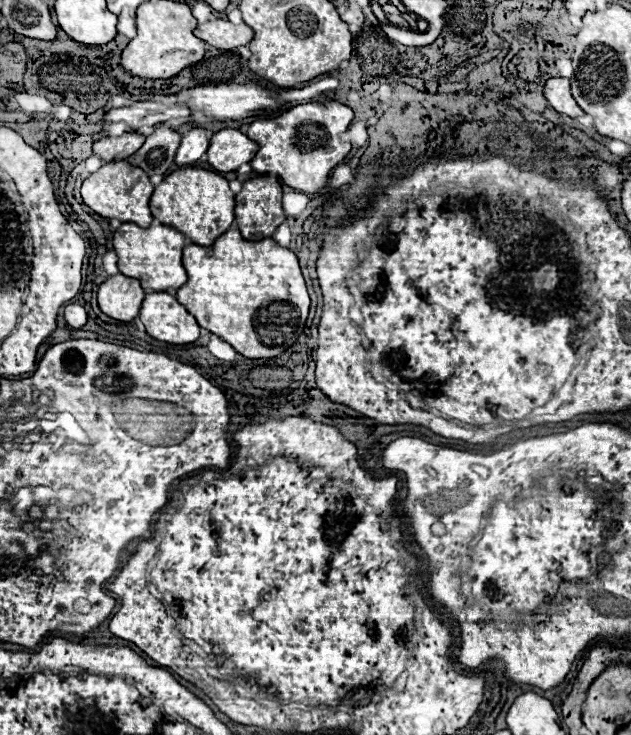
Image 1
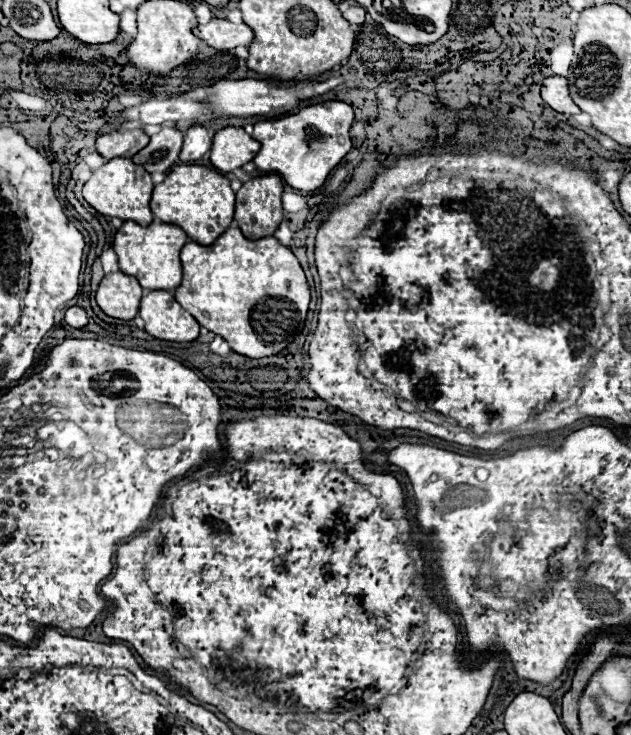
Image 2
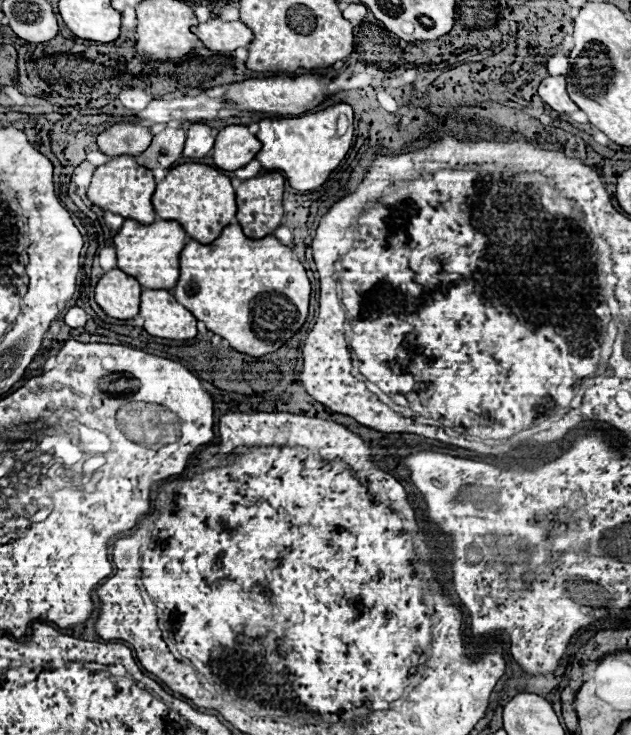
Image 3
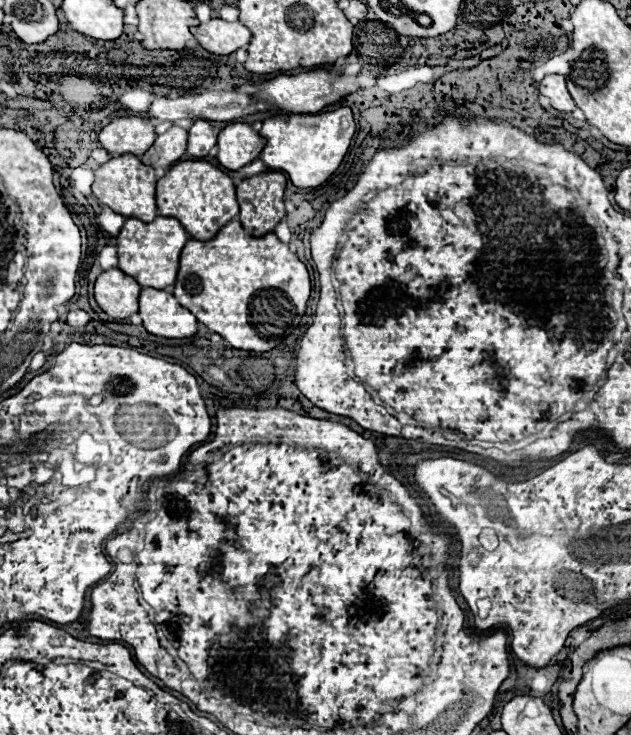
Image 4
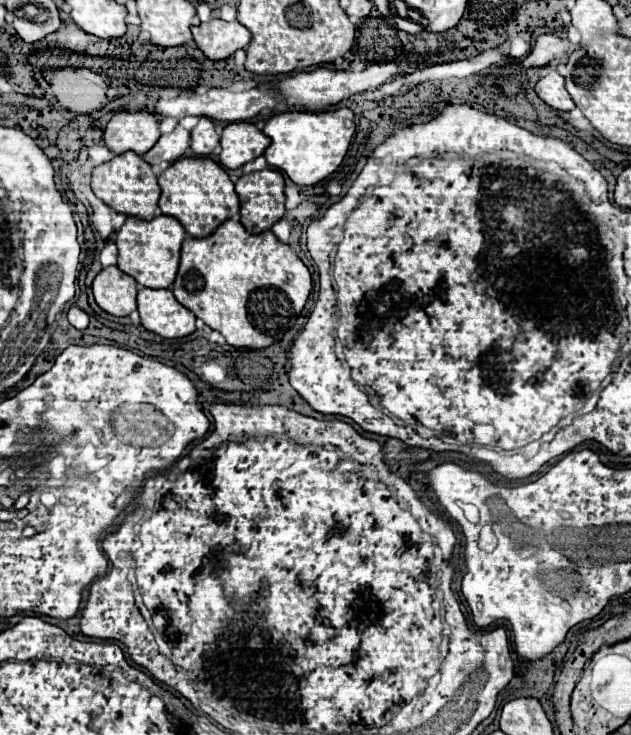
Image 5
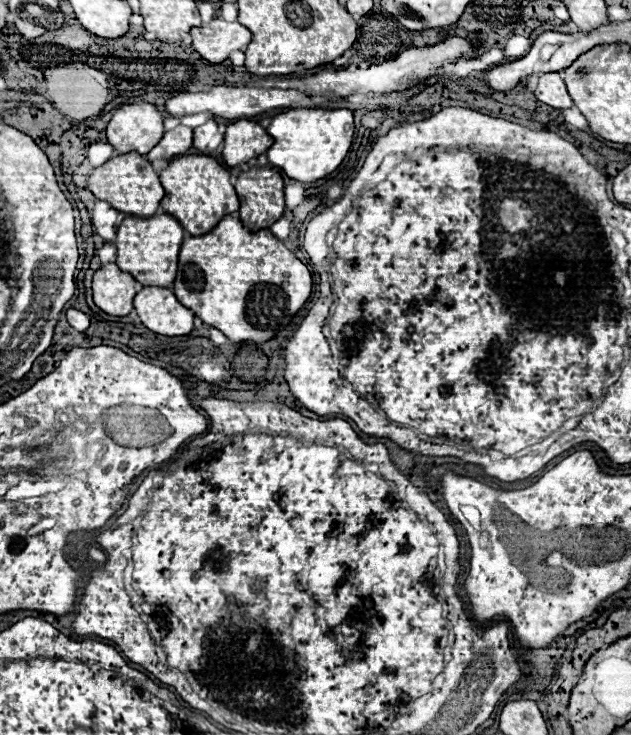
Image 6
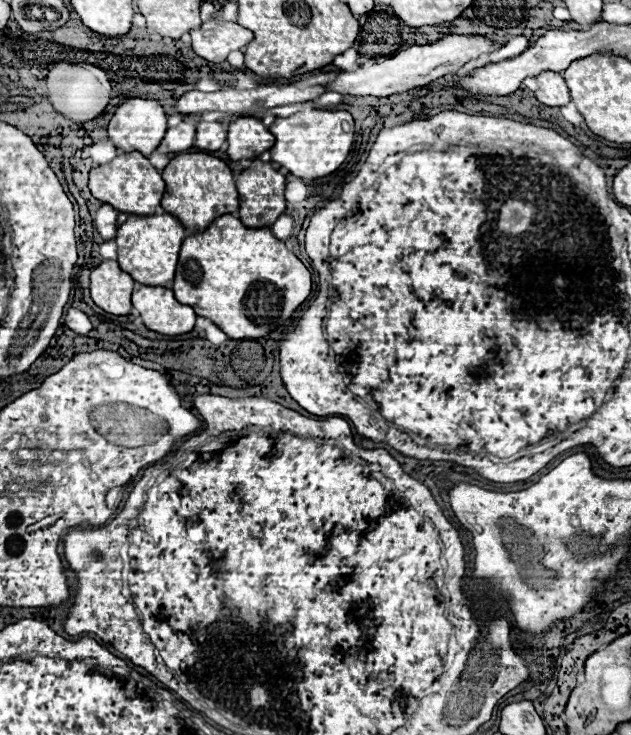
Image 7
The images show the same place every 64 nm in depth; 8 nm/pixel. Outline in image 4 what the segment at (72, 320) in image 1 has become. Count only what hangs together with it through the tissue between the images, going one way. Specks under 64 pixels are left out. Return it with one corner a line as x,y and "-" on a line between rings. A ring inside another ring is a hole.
70,308
66,322
70,326
74,326
74,328
82,328
82,326
86,326
90,322
90,316
84,310
80,310
80,308

